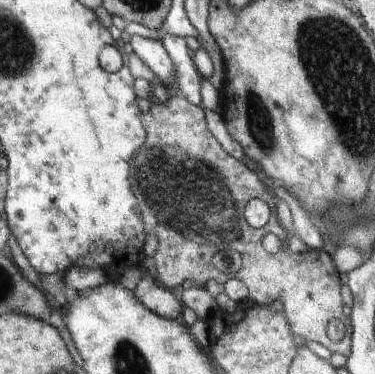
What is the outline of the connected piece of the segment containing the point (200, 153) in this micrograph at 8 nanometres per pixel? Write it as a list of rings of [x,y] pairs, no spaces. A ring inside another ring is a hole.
[[[177,91],[172,93],[164,104],[152,104],[150,112],[142,116],[142,124],[147,132],[146,144],[140,148],[140,152],[136,152],[136,160],[132,160],[132,184],[136,184],[136,196],[140,196],[139,211],[145,232],[155,234],[158,238],[157,252],[149,261],[157,282],[173,291],[181,289],[184,280],[203,285],[206,285],[208,280],[216,280],[224,284],[231,276],[220,274],[212,263],[212,257],[218,251],[236,250],[242,257],[242,266],[235,276],[246,285],[250,301],[269,305],[274,300],[281,300],[283,314],[297,342],[315,342],[332,353],[340,352],[348,358],[351,351],[351,322],[342,311],[345,304],[340,295],[342,284],[339,270],[335,267],[332,256],[326,251],[313,249],[297,255],[289,250],[288,244],[284,244],[284,248],[280,247],[278,252],[272,254],[262,247],[261,240],[266,234],[275,234],[284,242],[289,238],[289,232],[278,219],[276,208],[280,198],[272,192],[260,174],[257,173],[256,176],[256,170],[254,174],[251,165],[230,156],[208,130],[204,111],[188,102],[188,99]],[[251,198],[264,200],[271,210],[271,217],[264,227],[254,228],[244,218],[244,208]],[[330,320],[340,320],[347,330],[338,342],[332,341],[326,335],[326,324]]]

